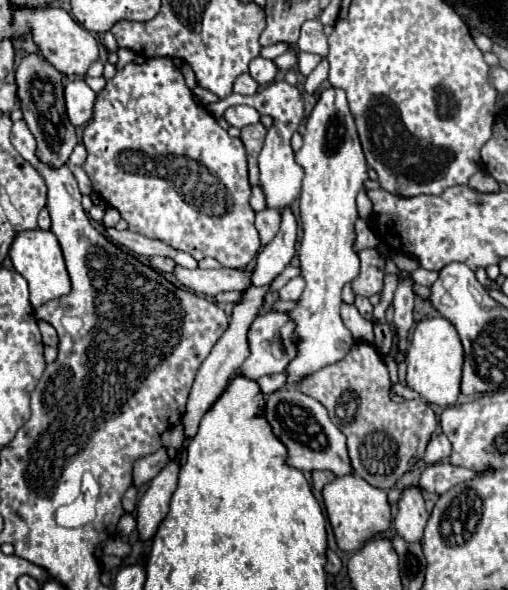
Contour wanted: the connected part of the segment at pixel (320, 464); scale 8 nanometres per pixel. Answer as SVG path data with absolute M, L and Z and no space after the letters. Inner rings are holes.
M297 386L291 388L279 388L277 392L267 396L267 408L265 408L267 420L275 432L275 436L287 446L289 458L287 464L303 470L329 470L335 476L347 476L353 474L351 460L347 456L347 444L343 432L329 420L327 408L319 404L315 398L305 396L297 390Z

